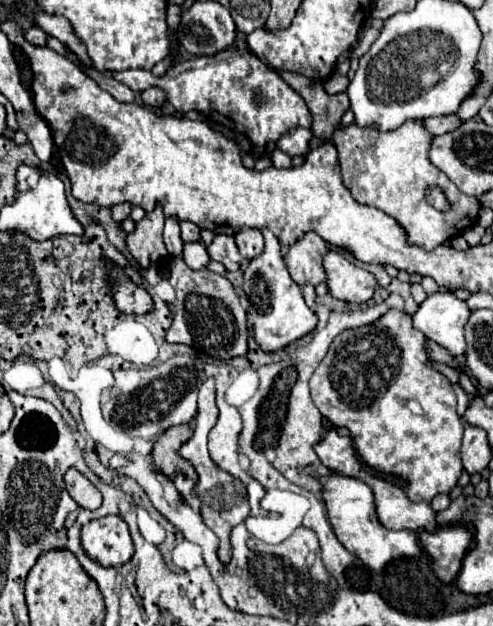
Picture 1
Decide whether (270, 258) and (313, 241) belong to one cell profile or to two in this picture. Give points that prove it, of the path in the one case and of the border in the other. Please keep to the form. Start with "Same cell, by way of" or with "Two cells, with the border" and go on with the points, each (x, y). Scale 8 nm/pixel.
Two cells, with the border (284, 251), (284, 260), (287, 264), (287, 269), (289, 270), (289, 275), (291, 276), (291, 279), (293, 279), (295, 283), (298, 283), (302, 286)

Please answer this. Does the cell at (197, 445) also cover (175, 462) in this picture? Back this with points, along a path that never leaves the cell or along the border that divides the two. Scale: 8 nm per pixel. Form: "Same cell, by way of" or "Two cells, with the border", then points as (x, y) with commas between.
Two cells, with the border (191, 423), (193, 434), (186, 443), (183, 443), (179, 453), (187, 461), (190, 461), (197, 470), (198, 478), (195, 480)

